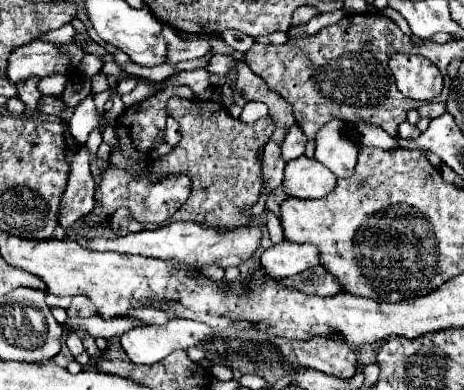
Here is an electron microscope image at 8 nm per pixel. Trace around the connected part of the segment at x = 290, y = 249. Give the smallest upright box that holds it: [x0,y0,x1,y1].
[260,242,322,278]

